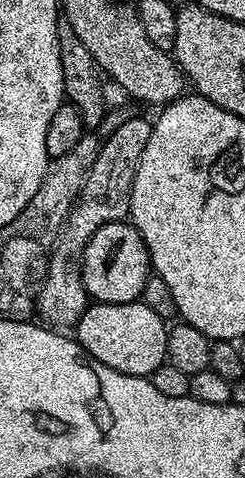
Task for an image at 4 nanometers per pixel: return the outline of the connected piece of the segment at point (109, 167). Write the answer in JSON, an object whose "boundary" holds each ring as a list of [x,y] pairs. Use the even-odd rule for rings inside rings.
{"boundary":[[[127,117],[124,125],[102,139],[100,153],[96,161],[92,161],[92,169],[80,189],[78,199],[70,208],[68,217],[58,230],[58,239],[50,248],[46,280],[42,282],[36,300],[37,314],[42,314],[47,319],[43,319],[47,324],[58,329],[70,329],[85,313],[88,296],[82,280],[82,254],[88,241],[92,241],[92,233],[96,233],[96,229],[109,223],[121,223],[129,216],[132,181],[136,177],[140,157],[144,157],[144,145],[148,145],[148,137],[152,137],[152,123],[149,118]]]}

